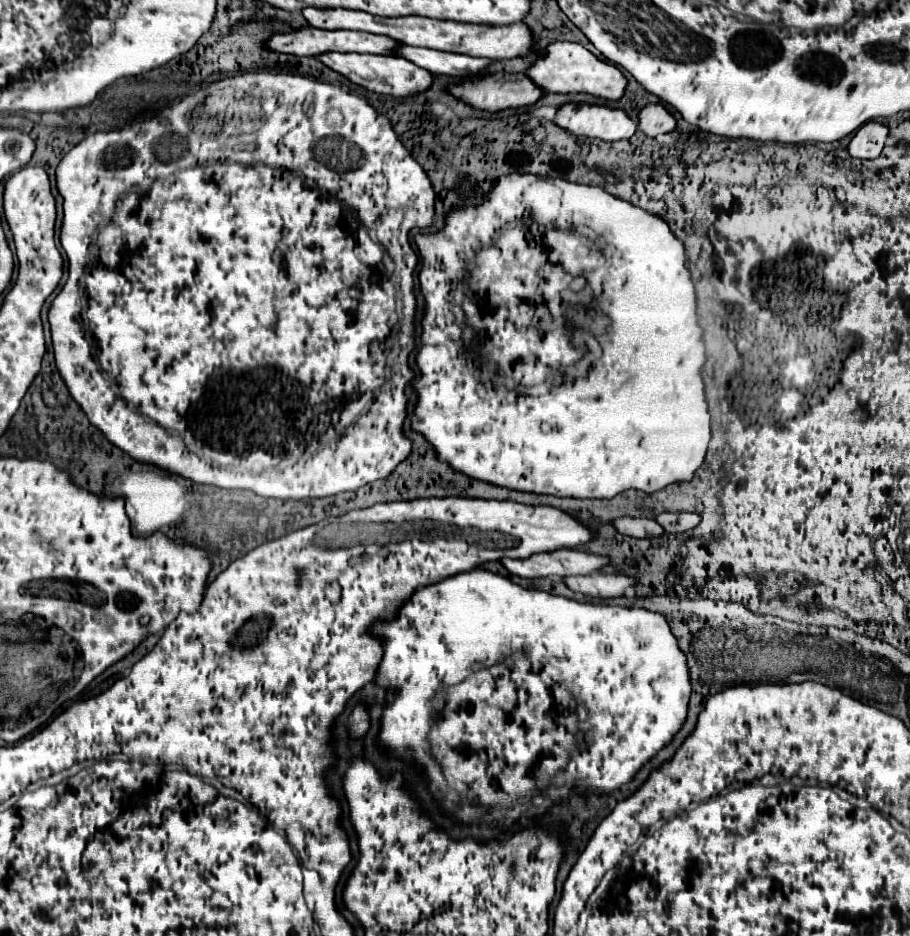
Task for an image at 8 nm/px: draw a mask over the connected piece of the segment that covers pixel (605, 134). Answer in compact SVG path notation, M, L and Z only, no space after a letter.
M590 103L560 105L554 123L572 135L596 137L602 141L630 139L636 131L636 123L622 109Z

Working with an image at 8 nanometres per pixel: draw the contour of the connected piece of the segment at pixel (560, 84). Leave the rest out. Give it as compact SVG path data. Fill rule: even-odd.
M556 41L550 43L544 53L534 61L534 65L526 71L526 75L544 91L544 93L588 93L602 99L620 99L626 89L626 79L618 67L612 63L598 59L580 43Z

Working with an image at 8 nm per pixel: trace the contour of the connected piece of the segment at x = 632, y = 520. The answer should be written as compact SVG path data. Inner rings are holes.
M618 517L612 521L614 529L628 537L660 537L664 531L660 525L654 523L654 519L642 519L642 517Z

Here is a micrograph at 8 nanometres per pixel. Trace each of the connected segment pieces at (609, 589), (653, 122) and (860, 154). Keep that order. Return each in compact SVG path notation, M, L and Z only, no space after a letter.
M592 573L592 575L578 575L578 577L566 577L566 587L584 593L596 599L610 599L624 595L630 587L636 585L632 577L626 575L606 575L606 573Z
M648 103L638 113L638 129L648 137L656 137L674 131L676 119L660 103Z
M870 121L856 131L856 135L852 137L846 149L856 159L874 159L882 153L886 137L888 137L888 127L882 123Z

